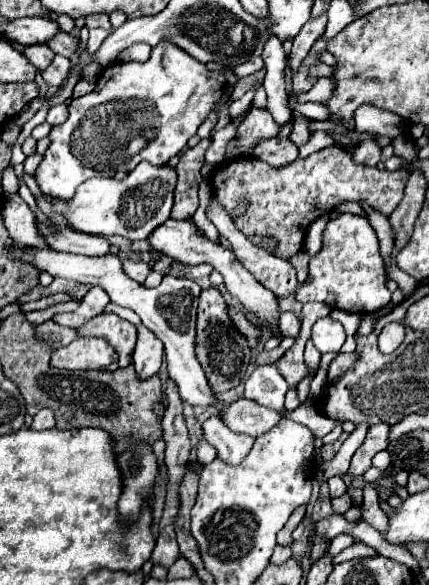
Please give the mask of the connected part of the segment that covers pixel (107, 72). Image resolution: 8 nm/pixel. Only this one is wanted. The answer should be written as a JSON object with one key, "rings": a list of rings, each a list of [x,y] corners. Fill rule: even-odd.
{"rings":[[[169,42],[157,44],[157,46],[153,48],[153,52],[151,52],[151,58],[149,58],[145,64],[141,64],[141,62],[115,62],[115,64],[107,66],[107,68],[101,72],[101,76],[97,78],[95,90],[93,90],[93,92],[89,92],[89,94],[85,94],[85,96],[81,96],[81,98],[71,100],[67,122],[63,122],[63,124],[51,128],[51,134],[49,134],[51,146],[49,146],[47,152],[43,154],[43,162],[39,164],[39,168],[37,168],[37,172],[35,172],[37,184],[39,184],[41,190],[43,190],[45,194],[49,194],[49,196],[57,196],[57,198],[73,198],[73,196],[75,196],[75,190],[77,190],[83,182],[87,182],[87,180],[91,180],[91,178],[111,178],[111,176],[115,176],[115,172],[131,172],[131,170],[133,170],[139,162],[143,162],[143,160],[147,160],[147,162],[151,162],[151,164],[155,164],[155,166],[165,166],[175,154],[179,154],[179,152],[187,146],[189,138],[193,138],[193,136],[197,134],[197,128],[203,124],[203,120],[207,118],[207,114],[211,112],[211,108],[215,106],[215,102],[223,96],[225,84],[227,84],[227,82],[225,82],[225,76],[223,76],[221,72],[209,70],[205,64],[197,62],[197,60],[191,58],[187,52],[179,50],[175,44],[169,44]],[[139,136],[145,138],[147,144],[145,144],[139,152],[135,152],[135,156],[129,156],[129,140],[139,138]]]}

